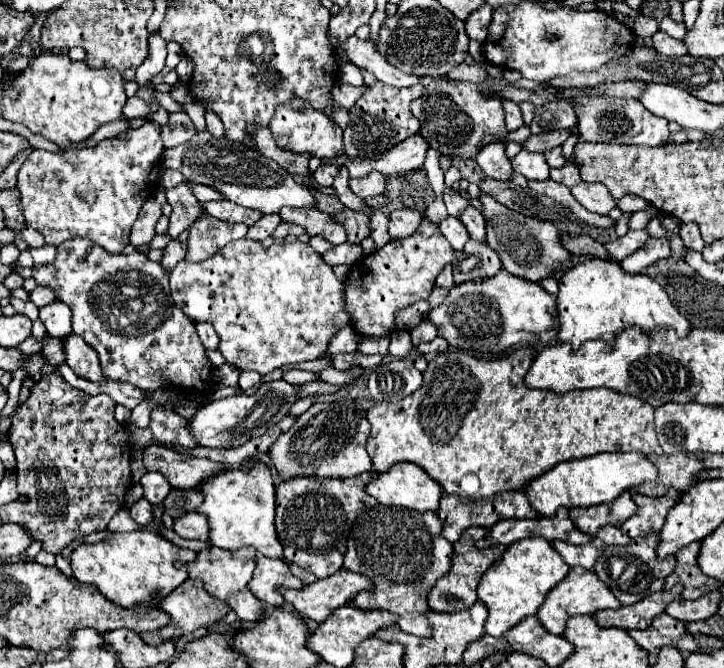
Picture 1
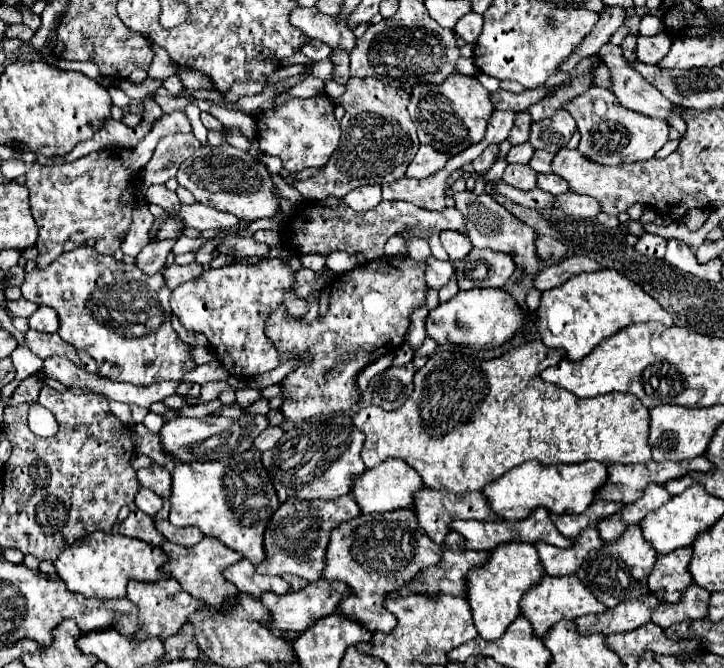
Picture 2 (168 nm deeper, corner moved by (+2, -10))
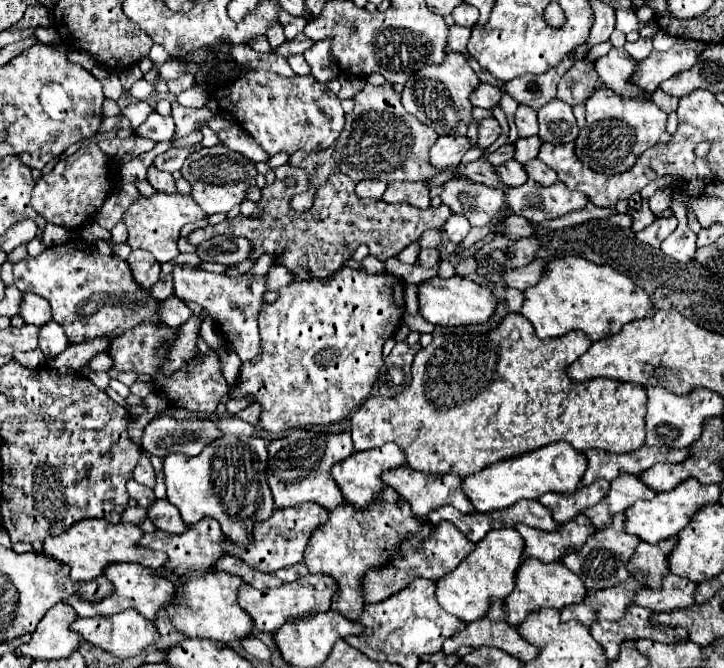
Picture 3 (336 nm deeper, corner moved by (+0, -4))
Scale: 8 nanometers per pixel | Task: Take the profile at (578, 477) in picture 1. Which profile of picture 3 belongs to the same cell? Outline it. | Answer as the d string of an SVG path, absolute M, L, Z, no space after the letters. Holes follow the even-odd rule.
M547 444L547 448L539 448L539 452L527 452L527 456L519 456L519 460L507 460L507 464L491 464L491 468L483 468L483 472L475 476L463 478L463 490L477 512L493 512L509 508L523 498L539 498L545 492L557 492L565 496L575 494L585 470L585 454L571 452L567 444Z

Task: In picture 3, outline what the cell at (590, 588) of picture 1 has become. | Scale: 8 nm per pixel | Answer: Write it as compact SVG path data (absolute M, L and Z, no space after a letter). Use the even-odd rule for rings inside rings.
M525 558L521 564L517 584L513 594L505 600L507 604L507 622L513 626L519 626L529 614L539 612L543 608L565 608L571 604L581 604L587 596L587 588L579 576L575 576L569 568L565 568L561 562L555 564L543 564L535 558Z

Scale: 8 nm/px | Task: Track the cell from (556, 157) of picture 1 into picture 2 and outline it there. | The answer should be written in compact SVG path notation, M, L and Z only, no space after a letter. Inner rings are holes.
M535 150L533 158L529 160L529 166L531 166L535 172L549 174L549 172L551 172L551 160L553 160L553 154L549 154L549 152L545 152L545 150Z

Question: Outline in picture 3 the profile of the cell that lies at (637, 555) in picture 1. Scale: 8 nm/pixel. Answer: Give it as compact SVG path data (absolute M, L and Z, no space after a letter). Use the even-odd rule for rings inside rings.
M619 514L619 516L613 516L613 524L605 530L597 530L589 540L587 544L579 550L579 556L577 560L573 562L573 552L567 554L563 558L563 564L577 572L579 578L585 582L587 590L605 590L605 588L611 588L615 584L623 584L627 578L629 578L629 572L627 572L627 564L637 548L641 540L633 534L627 534L625 532L625 514Z

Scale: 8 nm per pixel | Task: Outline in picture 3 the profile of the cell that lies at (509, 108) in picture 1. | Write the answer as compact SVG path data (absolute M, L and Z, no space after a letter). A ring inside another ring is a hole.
M519 106L517 114L515 114L515 124L519 130L519 138L537 134L537 112L527 106Z

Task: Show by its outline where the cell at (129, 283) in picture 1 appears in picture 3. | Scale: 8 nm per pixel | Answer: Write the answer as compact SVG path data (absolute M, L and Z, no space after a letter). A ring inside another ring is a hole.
M71 240L61 246L47 248L37 258L27 256L13 264L13 276L15 286L21 292L39 294L51 304L53 320L65 330L71 344L95 338L115 342L135 324L161 324L161 302L153 298L151 290L145 290L135 282L127 260L105 256L93 244Z

